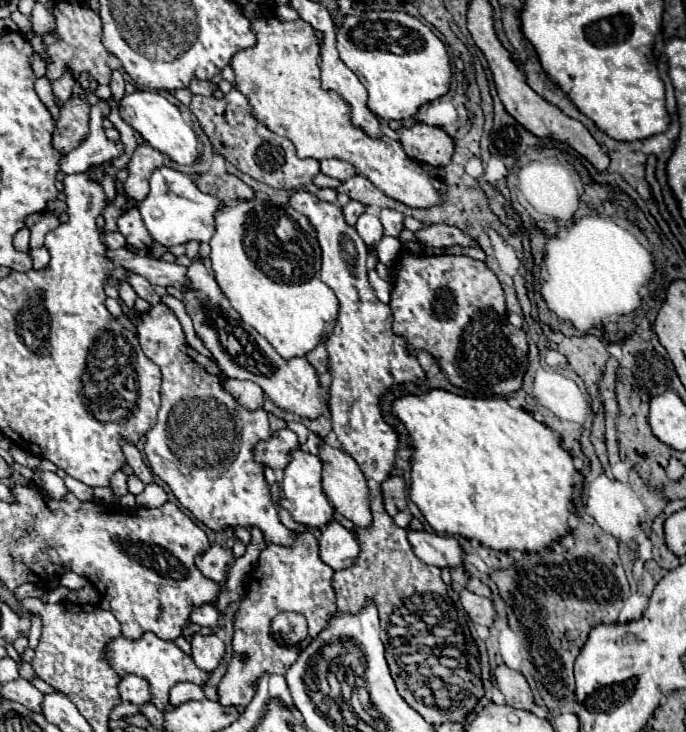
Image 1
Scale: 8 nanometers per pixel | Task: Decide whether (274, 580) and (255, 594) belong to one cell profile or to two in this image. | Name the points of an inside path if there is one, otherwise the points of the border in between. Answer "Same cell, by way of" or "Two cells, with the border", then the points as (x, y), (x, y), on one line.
Same cell, by way of (268, 590)

